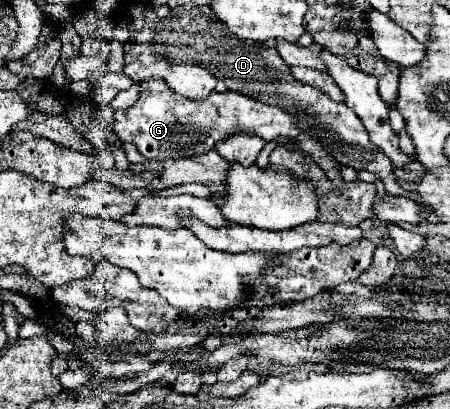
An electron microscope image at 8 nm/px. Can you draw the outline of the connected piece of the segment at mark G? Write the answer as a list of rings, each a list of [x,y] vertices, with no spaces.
[[[149,79],[141,81],[141,93],[135,105],[123,111],[115,111],[111,127],[123,143],[137,145],[141,155],[147,159],[171,159],[171,157],[175,159],[175,157],[201,155],[213,149],[217,141],[223,141],[237,131],[249,131],[259,135],[265,143],[275,141],[277,145],[291,147],[293,151],[299,149],[303,155],[309,155],[325,171],[333,187],[341,191],[341,187],[345,185],[339,173],[341,163],[335,157],[331,157],[331,153],[321,145],[321,141],[317,141],[311,135],[311,131],[299,129],[297,121],[299,121],[297,115],[289,115],[287,111],[281,111],[281,107],[265,105],[237,91],[225,91],[225,93],[213,91],[207,99],[191,101],[177,93],[171,93],[169,87],[163,83],[163,79]]]

